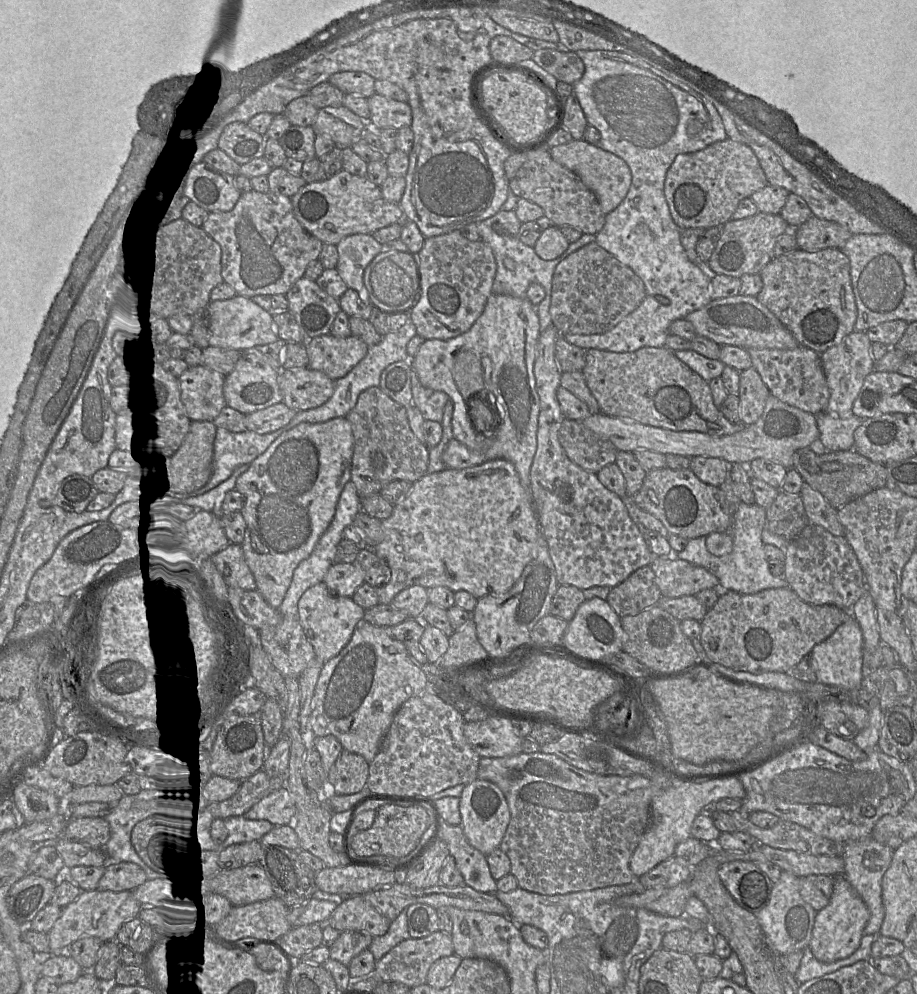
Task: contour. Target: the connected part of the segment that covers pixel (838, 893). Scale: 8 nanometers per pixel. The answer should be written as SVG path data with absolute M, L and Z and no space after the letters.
M834 875L833 892L826 907L816 913L809 948L823 963L832 963L852 955L859 947L870 911L844 875Z

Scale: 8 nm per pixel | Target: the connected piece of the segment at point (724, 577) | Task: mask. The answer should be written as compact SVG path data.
M739 503L733 511L730 533L733 549L725 556L715 556L706 547L706 537L689 539L686 547L676 557L693 565L703 567L719 580L720 591L735 591L741 594L755 594L765 589L789 587L784 577L772 575L763 550L762 532L767 526L766 509L757 504Z

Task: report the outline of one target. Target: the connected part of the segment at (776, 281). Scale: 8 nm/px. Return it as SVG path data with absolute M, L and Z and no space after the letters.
M797 249L774 257L759 275L763 287L756 298L793 334L800 346L821 354L854 332L857 306L850 261L840 249L815 252Z

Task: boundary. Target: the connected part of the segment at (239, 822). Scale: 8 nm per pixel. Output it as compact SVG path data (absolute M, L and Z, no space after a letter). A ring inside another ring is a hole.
M244 815L227 817L224 819L224 838L219 842L221 849L235 843L259 841L273 827L267 820L250 820Z

